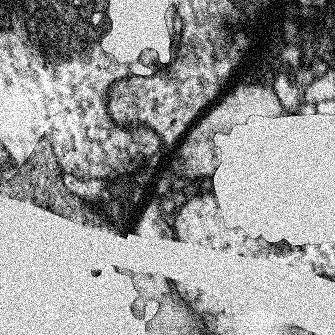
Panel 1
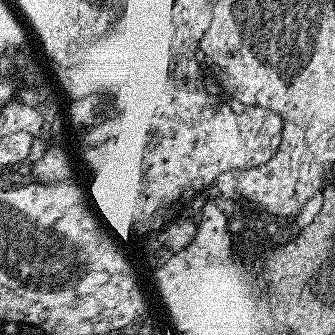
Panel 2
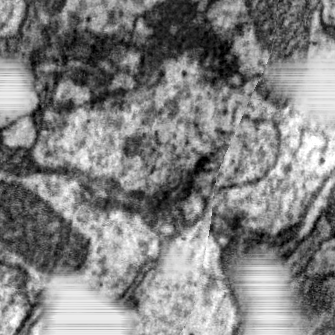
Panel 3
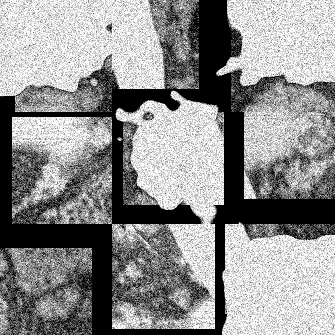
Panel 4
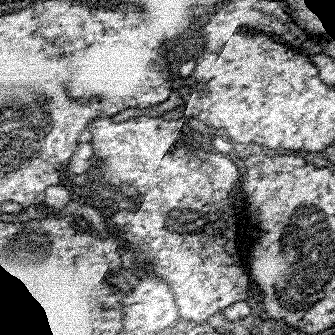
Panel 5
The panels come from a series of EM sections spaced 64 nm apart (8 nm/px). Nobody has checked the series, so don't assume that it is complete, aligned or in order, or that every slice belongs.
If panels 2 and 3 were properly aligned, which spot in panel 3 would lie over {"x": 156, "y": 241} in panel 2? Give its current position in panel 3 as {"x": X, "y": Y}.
{"x": 174, "y": 206}

